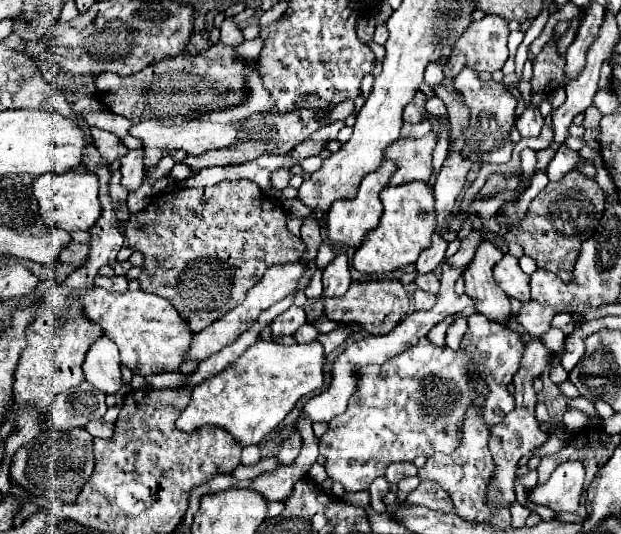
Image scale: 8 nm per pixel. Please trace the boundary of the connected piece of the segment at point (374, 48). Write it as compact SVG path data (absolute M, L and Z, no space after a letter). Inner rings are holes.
M371 41L370 43L368 43L371 51L374 53L375 55L375 63L374 63L374 69L372 70L372 74L374 76L379 75L382 71L382 64L383 64L383 60L385 57L385 47L379 44L374 43L373 41Z

